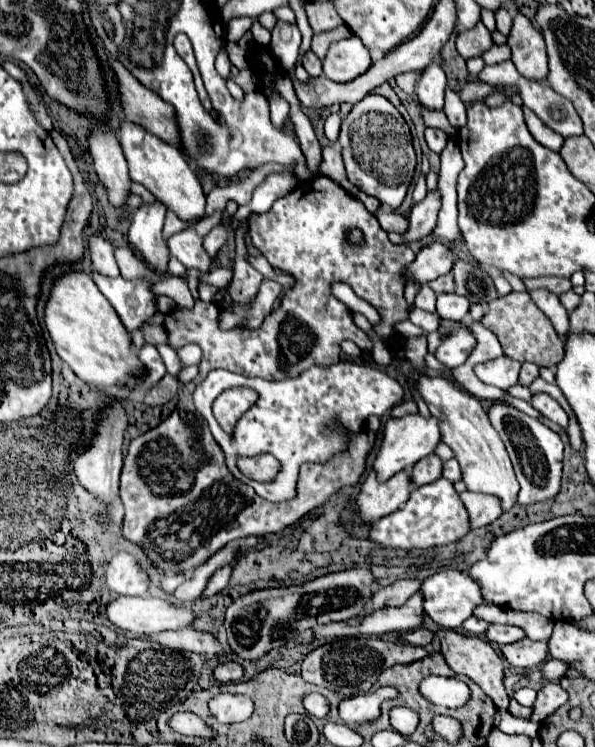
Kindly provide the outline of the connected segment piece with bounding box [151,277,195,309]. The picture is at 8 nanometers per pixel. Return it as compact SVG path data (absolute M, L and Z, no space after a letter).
M180 277L164 278L153 284L153 293L155 295L165 295L173 299L177 305L191 309L195 300L190 292L188 283Z

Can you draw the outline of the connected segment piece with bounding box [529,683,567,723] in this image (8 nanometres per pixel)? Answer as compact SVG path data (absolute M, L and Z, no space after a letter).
M547 683L537 691L537 701L533 705L533 713L529 719L539 723L547 715L555 713L563 703L567 703L567 691L563 691L559 683Z

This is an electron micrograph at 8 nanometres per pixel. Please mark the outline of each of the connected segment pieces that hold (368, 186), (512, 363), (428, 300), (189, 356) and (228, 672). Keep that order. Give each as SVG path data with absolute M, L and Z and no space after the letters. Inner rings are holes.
M365 95L343 119L339 145L349 181L363 193L375 197L381 205L397 209L405 199L415 171L413 139L401 113L383 95Z
M503 355L499 359L479 363L475 367L475 375L487 385L493 385L499 389L509 389L519 379L519 367L521 365L515 359L509 359L507 355Z
M421 285L421 289L417 291L417 297L415 297L415 307L419 309L425 309L425 311L435 311L435 293L429 285Z
M185 345L185 347L181 347L177 353L179 353L179 357L181 357L183 367L187 367L187 365L197 365L197 363L201 361L201 347L199 347L199 345Z
M223 663L215 669L215 679L221 683L231 683L231 681L241 681L243 679L243 667L239 663Z

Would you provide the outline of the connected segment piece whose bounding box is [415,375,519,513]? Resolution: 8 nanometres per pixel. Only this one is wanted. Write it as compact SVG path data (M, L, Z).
M421 375L415 385L415 391L423 397L431 415L439 419L441 441L453 449L455 459L461 465L461 475L463 475L463 483L467 485L467 491L497 497L503 513L507 513L517 503L519 483L515 479L513 465L509 461L505 445L499 433L495 431L495 427L489 423L489 417L481 407L481 403L475 397L461 391L455 381L445 379L441 375L437 377Z

